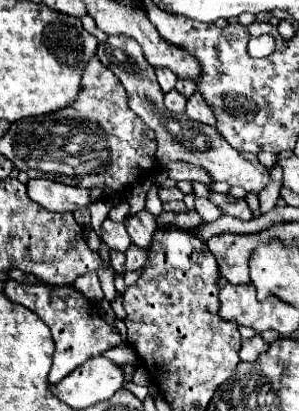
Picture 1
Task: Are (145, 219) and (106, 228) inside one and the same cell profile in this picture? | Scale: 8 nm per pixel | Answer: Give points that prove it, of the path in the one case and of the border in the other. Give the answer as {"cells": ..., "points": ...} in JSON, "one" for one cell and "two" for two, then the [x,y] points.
{"cells":"two","points":[[123,222],[123,225],[125,225],[127,231],[129,232],[129,237],[131,238],[132,244]]}

